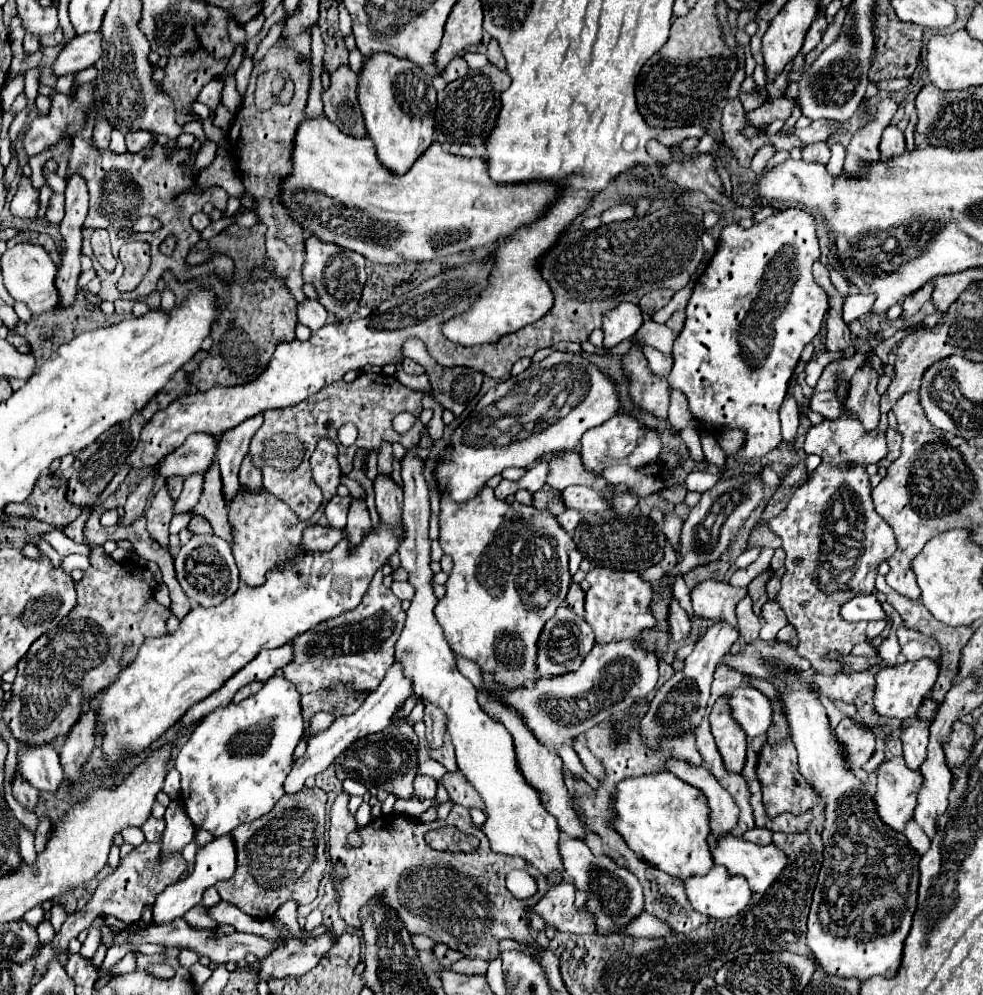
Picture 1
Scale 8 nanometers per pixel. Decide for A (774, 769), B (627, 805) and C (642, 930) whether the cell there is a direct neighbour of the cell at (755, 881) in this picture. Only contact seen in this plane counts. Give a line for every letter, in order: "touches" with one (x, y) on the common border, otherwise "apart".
A: apart
B: touches (711, 855)
C: apart

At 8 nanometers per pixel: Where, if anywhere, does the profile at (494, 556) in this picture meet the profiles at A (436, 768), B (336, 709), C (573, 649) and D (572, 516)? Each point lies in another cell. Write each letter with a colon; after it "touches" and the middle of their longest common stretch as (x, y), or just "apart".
A: apart
B: apart
C: touches (538, 639)
D: touches (561, 526)

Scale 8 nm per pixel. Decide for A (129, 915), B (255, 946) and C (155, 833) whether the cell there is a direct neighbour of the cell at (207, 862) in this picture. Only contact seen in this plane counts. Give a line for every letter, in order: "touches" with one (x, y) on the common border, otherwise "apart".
A: touches (162, 891)
B: touches (170, 921)
C: apart

